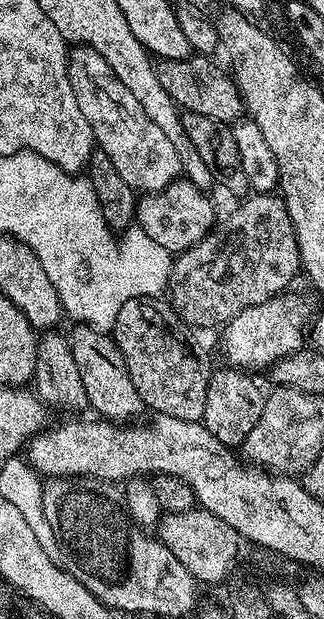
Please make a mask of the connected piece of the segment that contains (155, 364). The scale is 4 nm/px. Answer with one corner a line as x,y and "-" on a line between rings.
161,298
123,302
123,310
119,310
119,318
115,318
115,326
111,329
142,405
146,409
154,408
152,411
158,416
201,422
207,410
211,365
193,345
189,333
181,317

